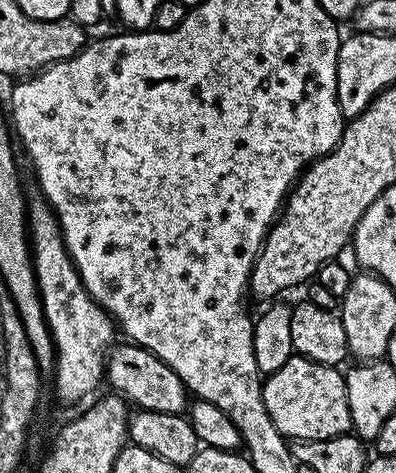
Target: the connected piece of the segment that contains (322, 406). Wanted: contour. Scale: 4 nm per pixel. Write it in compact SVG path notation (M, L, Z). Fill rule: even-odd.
M292 357L277 369L277 373L263 379L263 400L265 409L269 409L269 417L273 417L273 425L288 441L296 439L328 439L338 435L346 435L351 431L349 417L349 401L347 400L347 381L342 370L326 367L320 363L312 363L310 359Z

